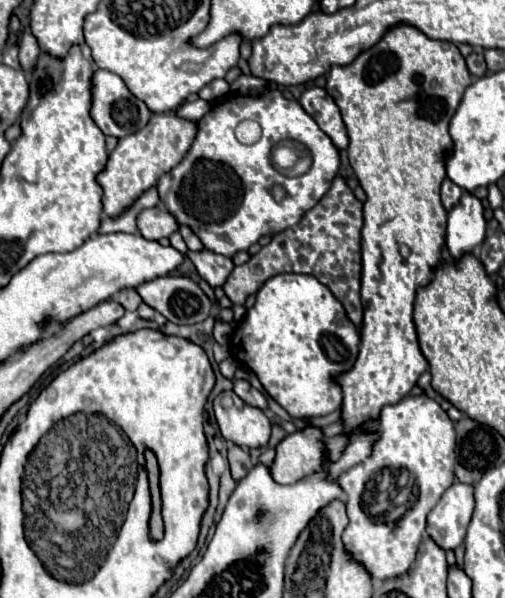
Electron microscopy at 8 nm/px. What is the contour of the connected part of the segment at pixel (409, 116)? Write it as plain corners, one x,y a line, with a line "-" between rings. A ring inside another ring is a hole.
404,24
390,28
378,44
358,54
352,64
334,66
328,72
326,92
334,98
342,112
350,138
350,166
354,168
360,186
368,196
364,204
364,228
361,230
362,344
352,370
336,376
344,392
342,418
346,430
350,432
350,444
338,462
328,462
328,480
334,480
338,474
370,456
376,434
364,434
358,430
358,426
378,418
382,406
402,400
416,386
420,374
428,368
428,360
420,352
416,326
412,320
414,298
418,288
430,284
432,272
440,264
446,236
446,210
440,202
440,184
446,178
444,158
452,150
448,124
470,82
472,76
466,62
452,42
430,40
418,28

